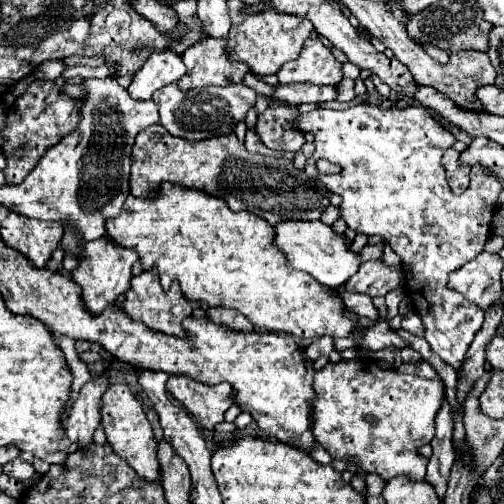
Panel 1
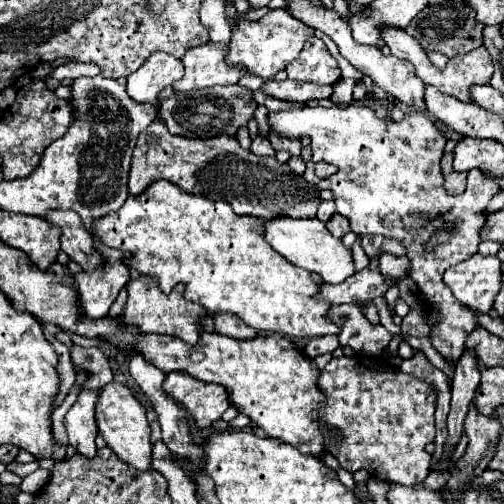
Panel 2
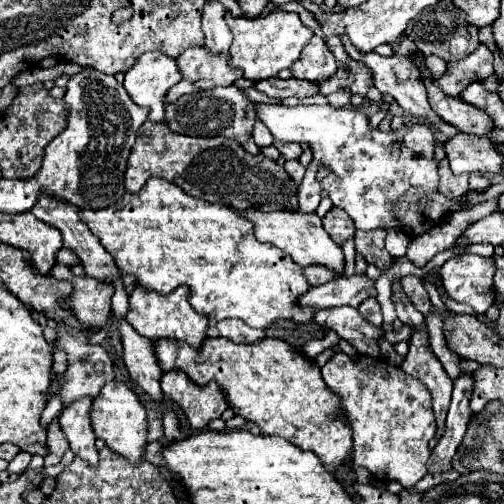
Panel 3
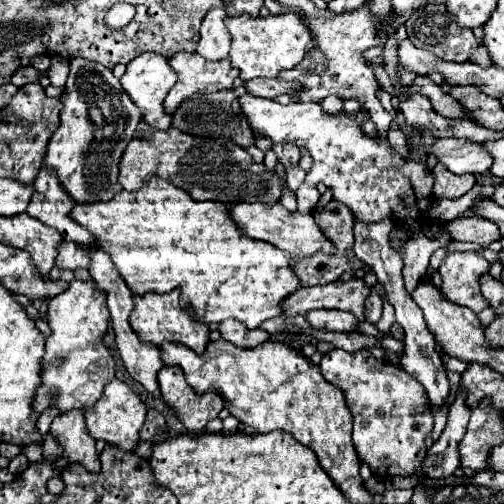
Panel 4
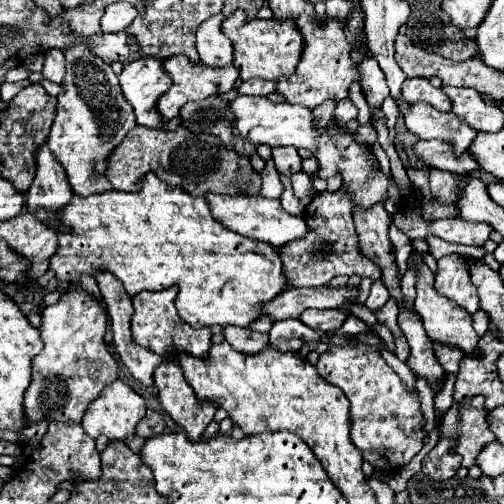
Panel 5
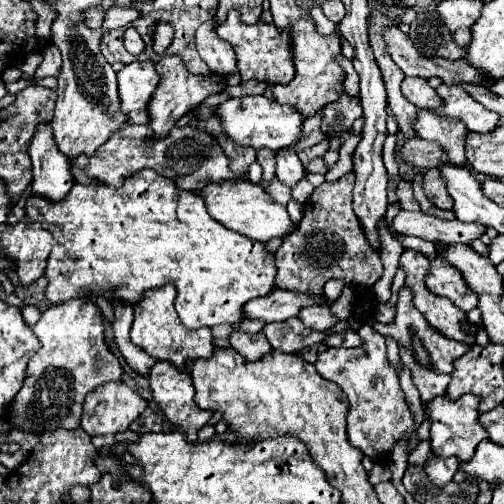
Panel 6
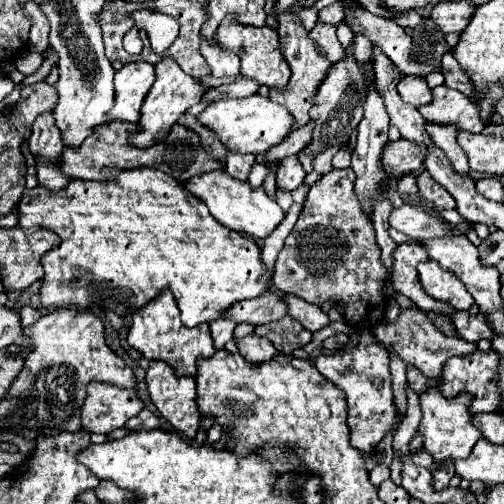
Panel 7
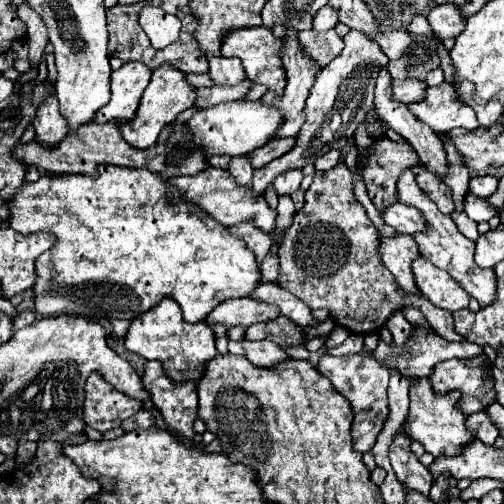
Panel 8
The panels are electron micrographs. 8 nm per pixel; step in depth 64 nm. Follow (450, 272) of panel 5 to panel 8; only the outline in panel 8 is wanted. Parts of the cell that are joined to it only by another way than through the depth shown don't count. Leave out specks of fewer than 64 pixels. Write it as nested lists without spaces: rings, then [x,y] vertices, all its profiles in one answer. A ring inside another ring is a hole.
[[[418,258],[412,264],[416,284],[420,292],[438,308],[444,308],[448,312],[456,312],[462,308],[468,308],[470,294],[444,270],[436,268],[430,260]]]

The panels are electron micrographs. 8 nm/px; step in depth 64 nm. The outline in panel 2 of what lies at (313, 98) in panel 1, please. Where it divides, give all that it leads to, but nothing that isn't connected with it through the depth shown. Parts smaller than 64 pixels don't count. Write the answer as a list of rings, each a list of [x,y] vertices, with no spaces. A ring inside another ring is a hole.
[[[266,80],[262,90],[286,102],[308,102],[308,100],[322,100],[332,96],[332,86],[318,86],[318,84],[298,82],[298,80],[282,80],[282,82]]]

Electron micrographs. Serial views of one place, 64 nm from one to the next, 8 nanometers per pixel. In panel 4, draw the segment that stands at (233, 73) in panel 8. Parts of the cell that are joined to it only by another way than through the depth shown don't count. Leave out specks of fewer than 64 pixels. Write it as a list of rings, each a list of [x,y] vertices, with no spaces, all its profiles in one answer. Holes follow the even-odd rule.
[[[220,6],[220,8],[212,8],[202,20],[200,42],[196,52],[200,52],[206,60],[216,62],[216,60],[228,58],[232,36],[224,24],[224,16],[226,16],[226,10],[224,6]]]

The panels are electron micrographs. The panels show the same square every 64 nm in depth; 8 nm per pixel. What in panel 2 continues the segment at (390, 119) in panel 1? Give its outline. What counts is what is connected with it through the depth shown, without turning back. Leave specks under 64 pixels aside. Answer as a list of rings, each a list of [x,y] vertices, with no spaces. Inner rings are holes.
[[[350,104],[348,108],[298,108],[270,112],[268,122],[280,136],[310,136],[312,158],[308,165],[312,165],[312,174],[304,173],[303,176],[310,184],[334,192],[338,214],[350,222],[352,232],[382,234],[398,240],[406,248],[410,260],[408,276],[412,276],[420,292],[424,292],[424,296],[420,296],[422,308],[426,312],[440,312],[440,318],[430,330],[430,342],[444,360],[458,362],[468,334],[474,332],[480,322],[476,310],[456,302],[450,288],[446,288],[442,274],[452,264],[468,260],[468,256],[478,252],[488,202],[500,190],[496,180],[482,172],[480,180],[474,180],[474,188],[466,188],[460,196],[446,194],[440,170],[446,136],[424,112],[408,112],[400,122],[394,122],[378,118],[368,106]],[[320,160],[334,164],[340,170],[334,176],[320,180],[314,174],[314,164]],[[440,230],[450,230],[452,236],[434,248],[426,248],[430,236]]]

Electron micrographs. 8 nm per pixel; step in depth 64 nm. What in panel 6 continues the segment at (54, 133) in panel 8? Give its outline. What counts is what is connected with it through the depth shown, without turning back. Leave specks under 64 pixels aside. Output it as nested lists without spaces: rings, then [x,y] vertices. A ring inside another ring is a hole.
[[[50,124],[38,126],[38,132],[30,144],[30,158],[34,164],[32,196],[44,196],[52,202],[64,200],[74,186],[74,178],[66,156],[52,140]]]

